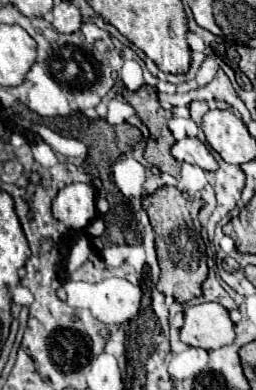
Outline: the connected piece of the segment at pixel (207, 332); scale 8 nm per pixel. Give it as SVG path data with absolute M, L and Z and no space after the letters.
M199 303L185 309L185 323L181 327L181 341L205 351L233 343L235 329L229 313L219 303Z

